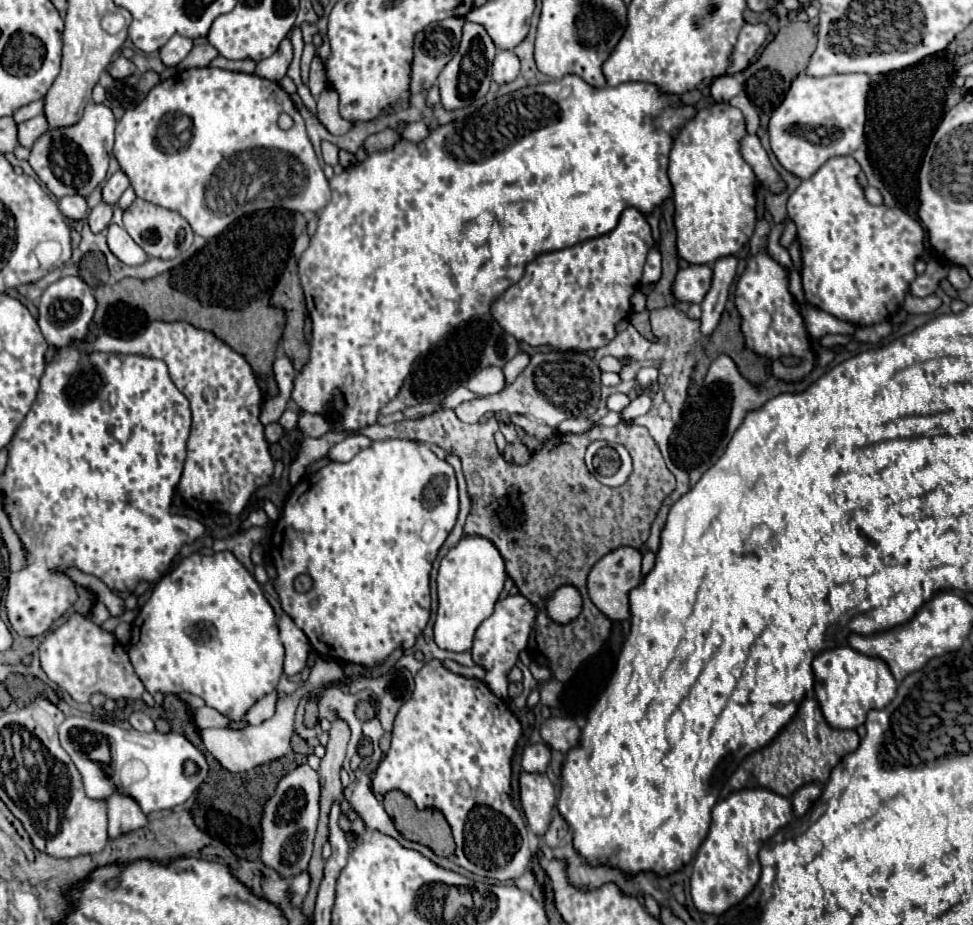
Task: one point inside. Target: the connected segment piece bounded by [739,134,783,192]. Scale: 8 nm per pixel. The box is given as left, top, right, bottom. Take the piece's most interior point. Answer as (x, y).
(750, 147)

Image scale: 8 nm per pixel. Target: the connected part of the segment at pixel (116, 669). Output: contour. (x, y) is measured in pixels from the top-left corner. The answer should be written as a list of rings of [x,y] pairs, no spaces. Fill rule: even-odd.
[[[73,612],[63,626],[45,636],[39,646],[41,668],[51,682],[65,690],[75,702],[85,704],[93,694],[103,694],[109,700],[137,700],[145,692],[141,680],[135,676],[125,648],[113,632],[103,630],[87,616]]]

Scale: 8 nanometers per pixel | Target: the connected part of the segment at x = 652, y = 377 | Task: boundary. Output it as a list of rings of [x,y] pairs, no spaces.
[[[641,368],[639,374],[637,374],[637,384],[639,384],[639,388],[649,390],[651,384],[657,382],[657,374],[659,374],[657,368]]]

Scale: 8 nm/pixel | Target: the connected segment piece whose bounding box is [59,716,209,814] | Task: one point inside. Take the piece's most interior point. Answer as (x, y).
(161, 771)

